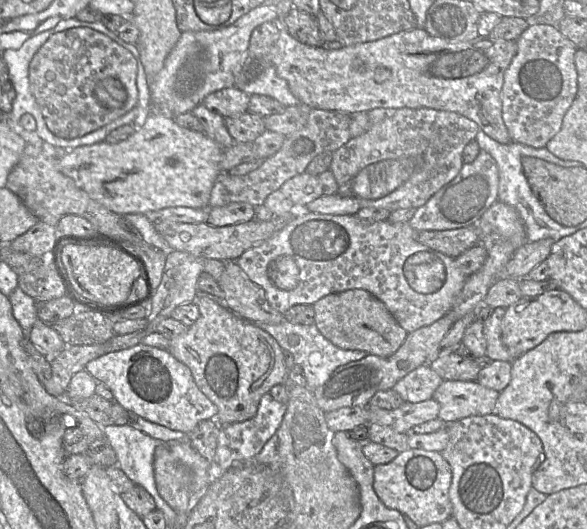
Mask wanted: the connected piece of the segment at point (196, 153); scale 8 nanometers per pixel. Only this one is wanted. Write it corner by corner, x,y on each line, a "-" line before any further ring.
146,114
143,119
138,122
137,131
129,138
115,144
109,144
102,141
91,145
83,145
73,148
58,161
58,169
64,175
72,178
77,186
83,189
92,199
119,215
135,213
146,214
148,212
157,211
168,207
192,207
208,209
210,194
215,179
222,172
221,162
224,149
214,140
209,138
205,133
182,127
178,125
174,119
175,118
169,118
161,114

